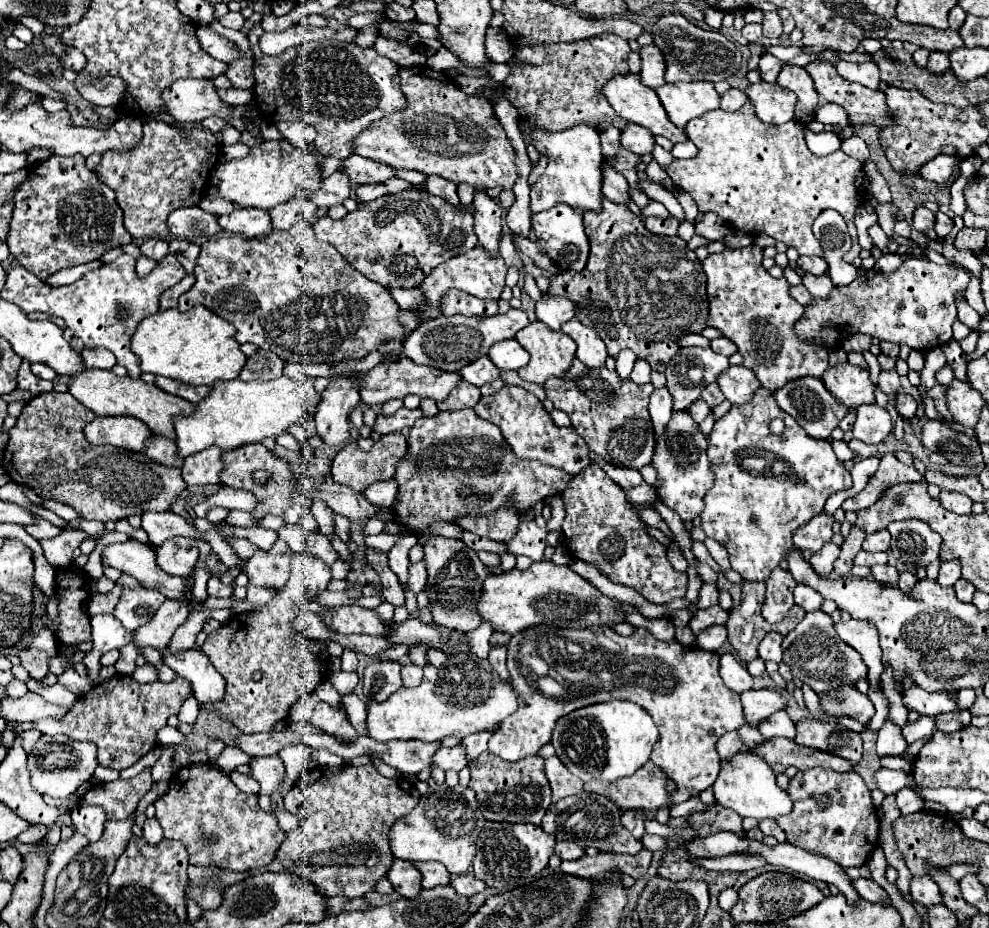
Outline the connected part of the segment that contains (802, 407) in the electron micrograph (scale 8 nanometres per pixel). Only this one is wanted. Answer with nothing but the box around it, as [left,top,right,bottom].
[774,376,849,438]

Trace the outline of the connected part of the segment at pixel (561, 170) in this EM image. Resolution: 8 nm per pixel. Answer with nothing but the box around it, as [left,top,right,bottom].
[518,118,604,214]

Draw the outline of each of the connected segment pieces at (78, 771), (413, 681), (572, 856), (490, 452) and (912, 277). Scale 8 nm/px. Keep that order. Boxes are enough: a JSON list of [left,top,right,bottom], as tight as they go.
[[28,734,96,798],[402,664,422,686],[556,840,584,860],[394,408,572,534],[794,256,970,352]]

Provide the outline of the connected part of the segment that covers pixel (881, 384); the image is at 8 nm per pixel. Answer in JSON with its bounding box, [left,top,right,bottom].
[878,370,900,396]

